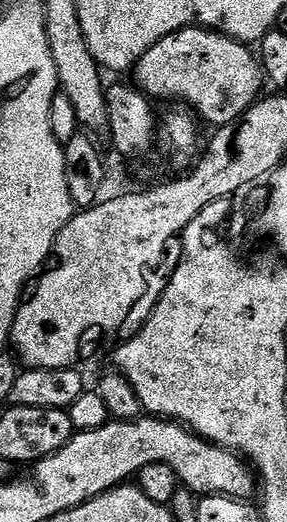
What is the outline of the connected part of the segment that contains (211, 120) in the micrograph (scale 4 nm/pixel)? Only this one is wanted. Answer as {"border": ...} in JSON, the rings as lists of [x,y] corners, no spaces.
{"border":[[[188,27],[181,31],[173,31],[165,35],[165,39],[153,43],[153,47],[149,47],[145,55],[141,55],[133,70],[133,81],[140,93],[156,102],[180,101],[192,109],[192,114],[200,113],[211,127],[228,125],[236,121],[246,109],[254,107],[264,92],[262,89],[263,81],[265,85],[265,74],[260,58],[256,54],[254,57],[247,49],[250,48],[244,42],[234,41],[224,33],[216,33],[214,29]]]}

